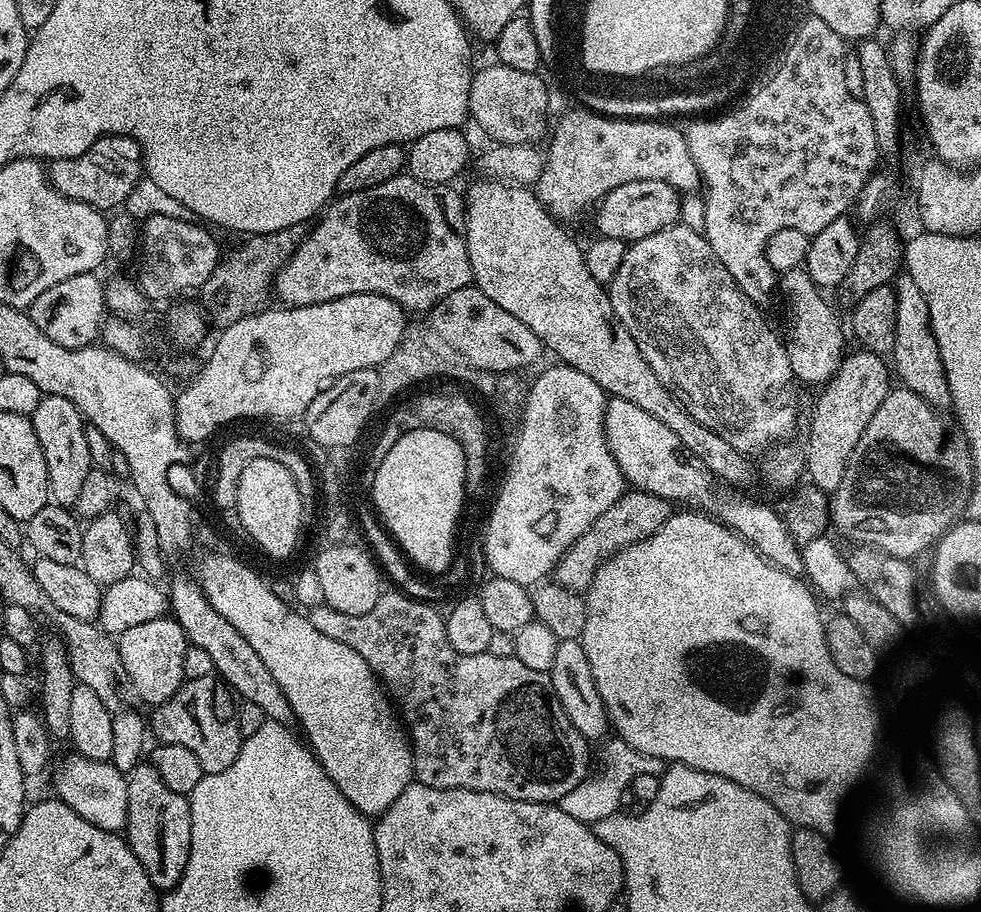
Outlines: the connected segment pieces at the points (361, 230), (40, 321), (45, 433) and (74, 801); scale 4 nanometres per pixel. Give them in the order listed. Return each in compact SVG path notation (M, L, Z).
M401 174L390 178L390 182L382 182L382 186L370 186L370 190L358 190L349 196L343 194L337 195L319 213L318 219L307 229L309 232L306 232L306 235L301 239L300 245L294 250L294 254L286 261L280 273L276 276L274 285L275 299L277 296L280 299L277 301L281 305L297 308L298 306L310 306L318 302L330 302L334 298L342 298L350 294L378 294L379 296L385 296L394 302L398 302L401 308L407 310L409 313L431 313L432 307L442 298L446 298L446 294L454 294L454 290L462 290L473 283L468 247L464 241L464 210L466 200L461 193L459 196L454 189L455 187L445 186L443 184L418 182L410 175Z
M87 272L78 274L74 278L66 278L66 282L58 282L58 286L50 286L50 290L42 290L42 294L38 294L38 298L34 298L34 302L28 305L26 309L28 316L34 322L34 326L38 326L38 330L42 330L42 334L50 338L50 342L58 342L58 346L67 348L87 348L97 343L106 323L105 281L99 280L98 277L99 275Z
M50 395L41 397L30 419L46 460L49 497L61 506L75 505L82 482L93 467L90 449L86 446L84 415L66 398Z
M75 754L69 756L56 776L57 799L66 802L74 810L74 814L82 814L86 822L94 822L94 826L107 832L123 833L128 822L127 775L106 760L91 760Z

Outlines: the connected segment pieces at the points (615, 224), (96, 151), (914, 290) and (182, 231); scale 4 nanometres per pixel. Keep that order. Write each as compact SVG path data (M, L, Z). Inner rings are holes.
M657 180L626 182L610 190L610 194L606 194L604 199L595 205L597 233L600 236L618 238L625 242L658 234L658 230L666 230L671 224L679 221L681 199L681 193L666 182Z
M103 136L95 140L82 154L70 159L56 159L49 165L49 179L53 186L64 197L74 198L78 202L86 202L90 206L101 210L116 210L123 205L124 199L130 194L130 190L142 178L142 157L140 147L135 140L128 136Z
M910 274L897 275L894 280L896 293L896 321L894 322L894 350L890 364L901 385L914 394L926 398L935 408L943 409L952 399L952 386L944 369L944 353L938 346L936 334L930 324L930 306L920 284Z
M154 214L142 221L138 228L138 257L140 256L140 291L149 301L164 300L179 292L199 290L220 265L222 251L203 223L189 218L166 218Z

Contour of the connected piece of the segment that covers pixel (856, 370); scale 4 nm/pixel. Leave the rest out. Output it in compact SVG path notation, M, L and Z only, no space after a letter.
M867 350L856 351L860 352L849 351L845 355L836 373L819 389L820 397L808 424L808 445L802 448L806 476L812 486L825 494L835 492L838 482L842 482L842 474L846 474L850 454L854 454L854 446L858 446L866 422L874 418L874 410L882 406L882 398L890 391L890 368L885 357Z

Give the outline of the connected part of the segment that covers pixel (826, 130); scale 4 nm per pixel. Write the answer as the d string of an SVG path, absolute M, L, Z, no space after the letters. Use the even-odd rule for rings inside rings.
M809 15L807 19L805 24L801 23L797 27L796 35L792 37L782 59L775 65L774 71L771 73L773 76L757 92L750 93L733 112L728 112L725 116L716 116L713 120L696 120L689 128L683 129L686 146L690 150L690 158L694 158L694 166L698 166L702 195L706 206L702 234L708 239L710 250L714 250L718 262L722 262L722 266L726 266L730 278L734 278L734 282L740 287L742 294L746 294L746 298L750 298L750 302L754 302L758 306L770 303L772 295L775 297L778 292L778 274L772 269L764 253L766 242L770 242L770 237L778 230L802 230L809 238L816 236L818 230L822 230L830 222L834 222L834 218L845 215L859 201L866 182L877 171L876 159L881 159L882 156L878 138L874 138L874 118L870 118L870 110L866 110L863 99L850 94L850 90L846 86L846 66L844 65L846 41L844 37L839 36L834 30L830 30L830 26L826 26L826 22L822 22L822 18Z

